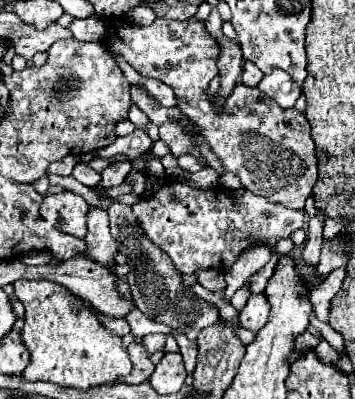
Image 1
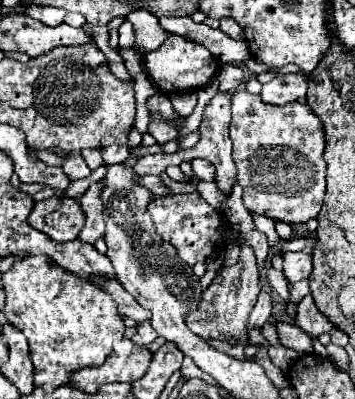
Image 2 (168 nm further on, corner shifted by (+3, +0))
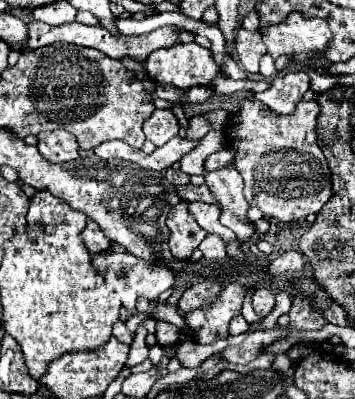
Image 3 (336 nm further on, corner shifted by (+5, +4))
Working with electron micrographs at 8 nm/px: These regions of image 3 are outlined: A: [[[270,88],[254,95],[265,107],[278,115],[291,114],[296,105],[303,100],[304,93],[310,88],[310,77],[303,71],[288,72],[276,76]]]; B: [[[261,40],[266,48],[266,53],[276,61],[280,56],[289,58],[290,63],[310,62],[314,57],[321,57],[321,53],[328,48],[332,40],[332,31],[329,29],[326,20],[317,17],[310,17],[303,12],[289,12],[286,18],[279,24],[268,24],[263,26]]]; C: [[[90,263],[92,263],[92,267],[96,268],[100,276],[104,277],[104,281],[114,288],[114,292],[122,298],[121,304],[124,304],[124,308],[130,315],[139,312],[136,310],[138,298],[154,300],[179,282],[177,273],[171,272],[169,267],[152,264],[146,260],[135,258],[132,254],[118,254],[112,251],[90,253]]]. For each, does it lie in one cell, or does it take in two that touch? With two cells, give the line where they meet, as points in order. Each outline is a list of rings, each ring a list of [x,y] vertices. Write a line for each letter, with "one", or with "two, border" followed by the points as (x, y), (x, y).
A: one
B: one
C: one

